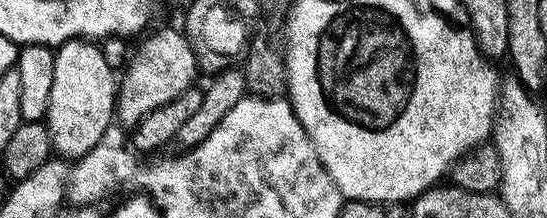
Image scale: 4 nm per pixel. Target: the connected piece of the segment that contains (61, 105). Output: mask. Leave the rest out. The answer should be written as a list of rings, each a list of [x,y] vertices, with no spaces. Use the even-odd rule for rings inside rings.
[[[74,40],[56,51],[57,71],[53,74],[53,98],[45,123],[51,132],[55,152],[68,162],[84,160],[98,144],[108,139],[107,131],[117,120],[120,81],[111,68],[108,53],[98,43]]]

